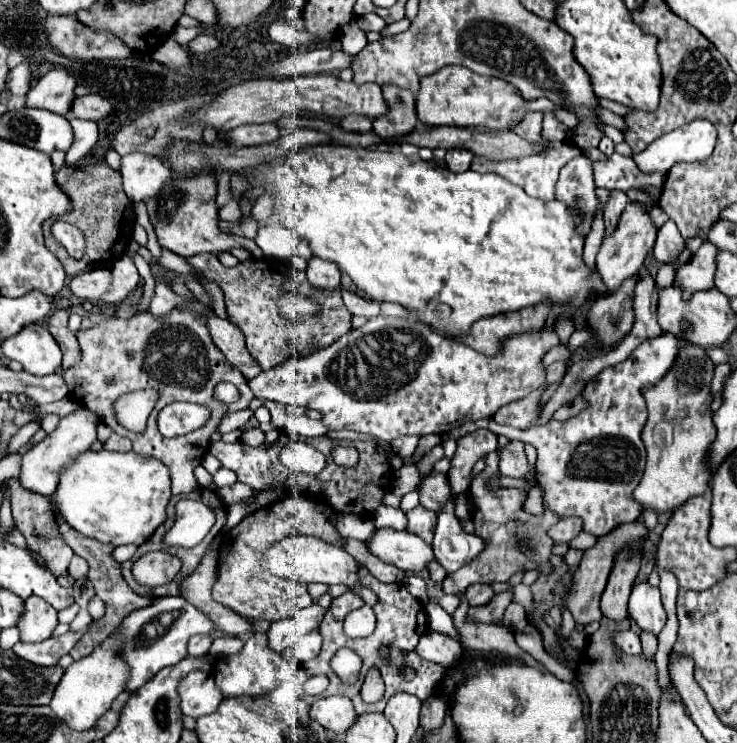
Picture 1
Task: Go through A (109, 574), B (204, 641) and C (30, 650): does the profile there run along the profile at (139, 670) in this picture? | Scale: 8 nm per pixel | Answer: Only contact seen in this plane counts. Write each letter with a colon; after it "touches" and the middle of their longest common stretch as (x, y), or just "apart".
A: touches (135, 609)
B: touches (195, 635)
C: apart

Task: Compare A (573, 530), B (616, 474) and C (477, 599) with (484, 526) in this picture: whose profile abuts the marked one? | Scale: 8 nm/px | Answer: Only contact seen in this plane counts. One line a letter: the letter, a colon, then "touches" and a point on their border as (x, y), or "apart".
A: touches (550, 529)
B: touches (553, 512)
C: touches (475, 583)

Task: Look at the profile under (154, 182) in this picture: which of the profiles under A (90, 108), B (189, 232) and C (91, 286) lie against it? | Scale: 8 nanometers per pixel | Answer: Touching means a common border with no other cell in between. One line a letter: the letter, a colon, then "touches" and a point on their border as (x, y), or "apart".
A: apart
B: touches (160, 190)
C: apart

